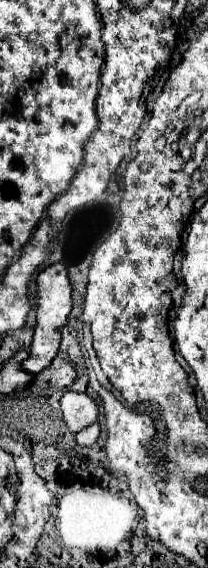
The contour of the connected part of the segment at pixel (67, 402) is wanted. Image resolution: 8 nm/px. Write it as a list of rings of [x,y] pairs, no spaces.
[[[67,391],[61,397],[61,411],[63,411],[63,419],[67,423],[67,429],[73,435],[79,433],[81,429],[85,429],[85,425],[91,425],[97,421],[97,405],[85,393]]]

